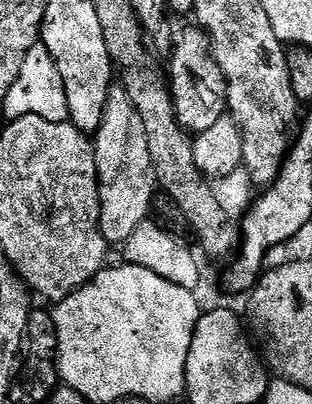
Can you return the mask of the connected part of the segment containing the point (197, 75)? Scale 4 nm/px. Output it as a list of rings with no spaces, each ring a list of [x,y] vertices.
[[[191,25],[179,39],[177,36],[168,58],[170,58],[170,67],[168,66],[170,95],[174,98],[178,124],[191,133],[212,129],[216,121],[224,118],[228,108],[226,106],[226,78],[220,65],[216,65],[214,55],[210,51],[210,38],[201,27]]]

